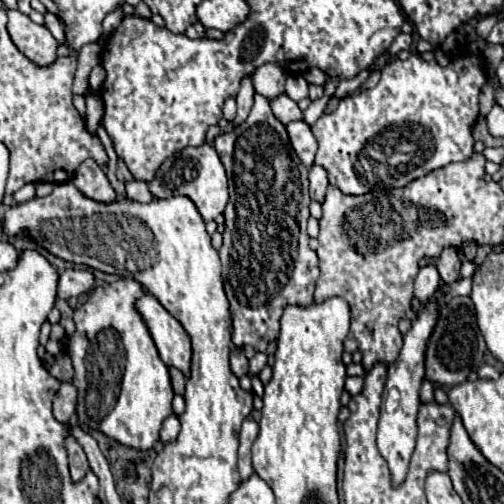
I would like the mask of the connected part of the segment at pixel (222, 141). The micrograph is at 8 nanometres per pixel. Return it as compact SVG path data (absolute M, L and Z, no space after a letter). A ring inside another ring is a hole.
M256 94L254 96L254 106L248 114L248 118L238 126L234 128L232 132L224 132L220 134L216 140L214 140L214 148L226 168L226 174L228 174L228 184L230 184L230 202L224 210L224 244L220 248L220 260L222 260L222 278L224 278L224 290L226 290L226 296L230 300L230 314L232 314L232 340L236 346L252 346L256 352L264 352L268 342L276 340L278 338L278 320L282 316L282 308L286 304L310 304L314 300L314 284L318 280L318 256L316 252L308 246L308 240L310 236L306 234L306 222L308 222L308 204L310 204L310 196L308 196L308 168L298 160L296 152L292 150L292 144L288 140L288 134L286 134L286 128L284 124L270 112L270 104L268 100L262 96L262 94Z

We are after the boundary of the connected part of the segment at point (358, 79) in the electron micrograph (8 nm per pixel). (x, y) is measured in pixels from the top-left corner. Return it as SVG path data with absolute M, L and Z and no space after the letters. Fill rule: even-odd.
M370 67L363 69L356 77L353 79L342 80L338 83L336 88L336 92L333 96L337 98L343 98L348 94L355 91L358 87L360 87L370 76L371 69Z

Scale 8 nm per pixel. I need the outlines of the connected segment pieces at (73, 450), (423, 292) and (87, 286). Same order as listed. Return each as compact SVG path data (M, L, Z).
M72 436L70 440L66 440L66 448L68 448L68 458L70 458L70 480L78 484L88 472L88 458L82 452L82 446Z
M426 264L418 270L418 276L414 280L414 296L420 302L426 302L430 296L434 296L438 286L440 286L440 274L438 274L436 266Z
M66 270L60 274L58 298L68 300L72 296L88 294L94 288L94 276L88 270Z

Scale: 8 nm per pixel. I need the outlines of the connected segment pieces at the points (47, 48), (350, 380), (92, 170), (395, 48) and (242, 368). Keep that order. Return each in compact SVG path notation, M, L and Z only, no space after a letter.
M8 10L8 34L16 48L36 66L46 68L58 58L58 40L46 26L32 22L18 10Z
M348 376L344 389L350 392L350 396L356 396L360 393L360 390L362 390L362 384L364 384L364 378L362 378L362 376Z
M86 158L78 166L78 170L76 170L76 174L74 174L72 180L74 180L76 188L84 196L90 196L92 200L106 202L106 200L114 200L114 196L116 196L116 190L110 186L104 170L92 158Z
M398 34L394 38L394 42L392 42L392 46L388 48L388 54L390 56L396 56L400 50L408 50L410 44L412 44L412 36L410 34Z
M232 348L232 352L230 352L230 368L238 378L248 372L248 358L244 356L242 348Z

